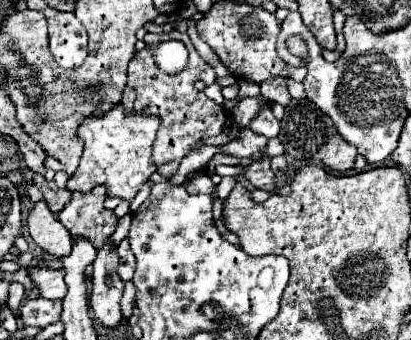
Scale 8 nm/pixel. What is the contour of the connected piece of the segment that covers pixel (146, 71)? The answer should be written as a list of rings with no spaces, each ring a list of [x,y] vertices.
[[[177,30],[169,32],[169,34],[147,34],[145,36],[145,44],[157,46],[159,42],[165,40],[179,40],[185,44],[185,48],[189,50],[189,60],[187,60],[187,68],[177,72],[177,74],[167,74],[163,70],[159,70],[159,66],[153,60],[151,50],[141,50],[133,56],[133,60],[129,62],[129,72],[127,72],[127,84],[137,92],[135,98],[135,110],[139,114],[149,114],[149,116],[159,116],[161,118],[161,126],[157,132],[157,140],[153,144],[153,160],[157,164],[159,174],[171,178],[181,160],[195,148],[203,148],[201,142],[207,138],[213,138],[217,134],[223,132],[225,122],[227,122],[227,112],[223,110],[223,106],[215,104],[213,100],[209,100],[201,90],[195,88],[195,80],[215,80],[215,72],[213,68],[203,62],[203,58],[197,54],[197,50],[193,48],[191,40],[187,34],[181,34]]]

